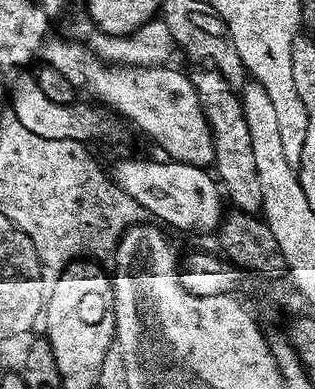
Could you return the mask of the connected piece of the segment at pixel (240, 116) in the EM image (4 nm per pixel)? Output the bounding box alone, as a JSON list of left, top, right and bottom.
[190,67,262,214]

